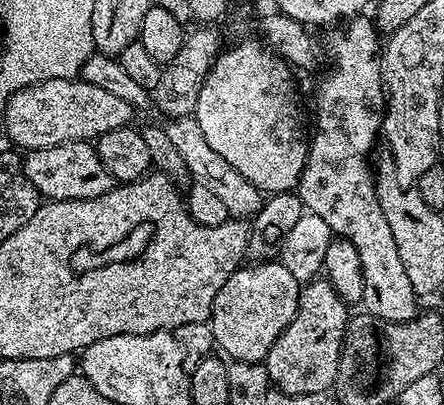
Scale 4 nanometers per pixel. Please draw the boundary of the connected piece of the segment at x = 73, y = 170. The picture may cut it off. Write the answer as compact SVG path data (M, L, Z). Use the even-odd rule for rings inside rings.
M92 141L68 142L67 144L55 144L51 148L39 148L30 150L24 155L25 175L27 180L37 189L42 199L55 202L67 200L91 200L95 196L103 196L103 192L112 190L115 183L107 168L103 168L103 160L99 160L96 145Z

